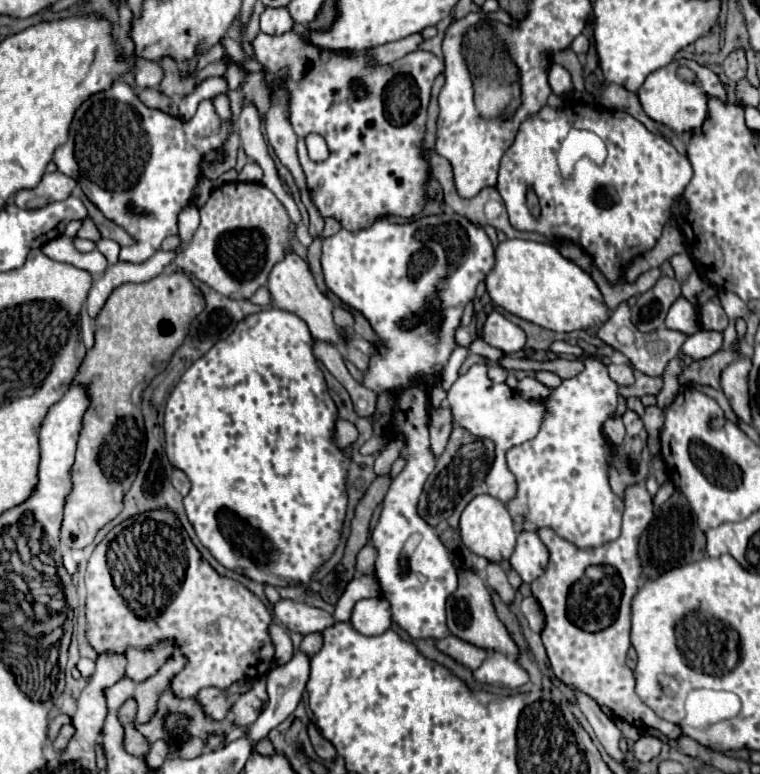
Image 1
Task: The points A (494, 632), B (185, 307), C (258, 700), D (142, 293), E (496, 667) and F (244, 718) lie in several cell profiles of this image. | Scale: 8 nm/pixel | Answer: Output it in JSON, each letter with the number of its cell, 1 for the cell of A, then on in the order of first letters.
{"A":1,"B":2,"C":3,"D":2,"E":4,"F":3}

